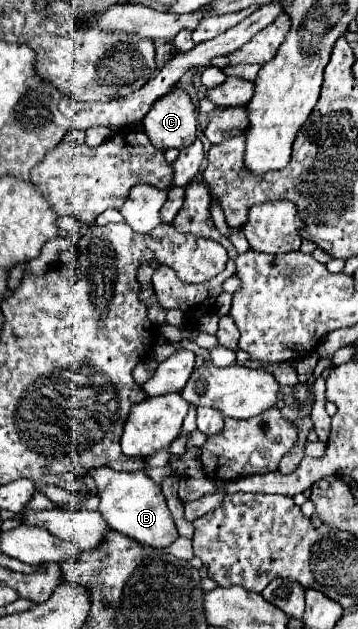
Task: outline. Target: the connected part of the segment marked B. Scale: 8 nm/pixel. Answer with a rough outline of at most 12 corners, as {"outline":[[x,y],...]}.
{"outline":[[144,471],[90,475],[110,529],[144,547],[178,539],[162,489]]}

